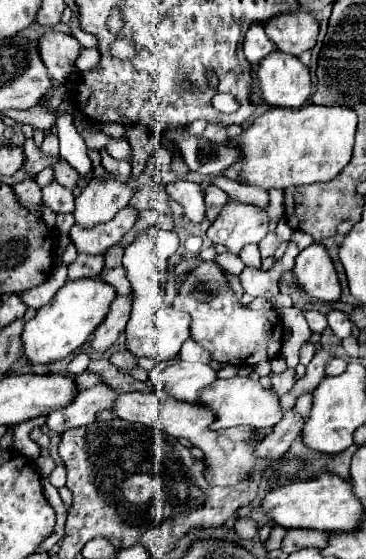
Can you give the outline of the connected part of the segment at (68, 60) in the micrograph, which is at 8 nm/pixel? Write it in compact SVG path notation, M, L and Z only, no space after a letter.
M46 32L38 38L38 52L56 82L66 82L80 54L80 42L64 32Z

